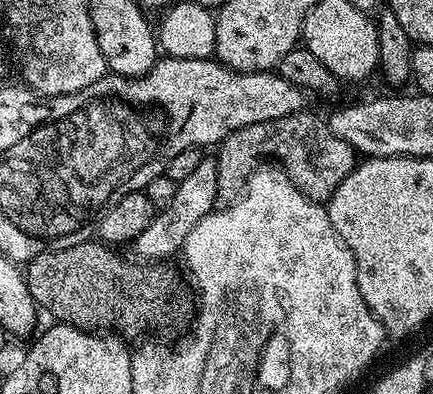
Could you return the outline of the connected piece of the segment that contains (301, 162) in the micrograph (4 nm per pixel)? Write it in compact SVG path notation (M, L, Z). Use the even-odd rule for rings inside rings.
M304 110L297 114L289 114L285 118L277 118L269 122L261 122L253 126L245 126L241 130L229 133L218 145L217 151L217 198L216 205L227 206L239 199L247 186L247 179L259 171L264 163L263 156L268 156L288 176L298 188L310 198L326 202L345 182L345 178L355 169L357 153L349 142L337 138L322 119Z

